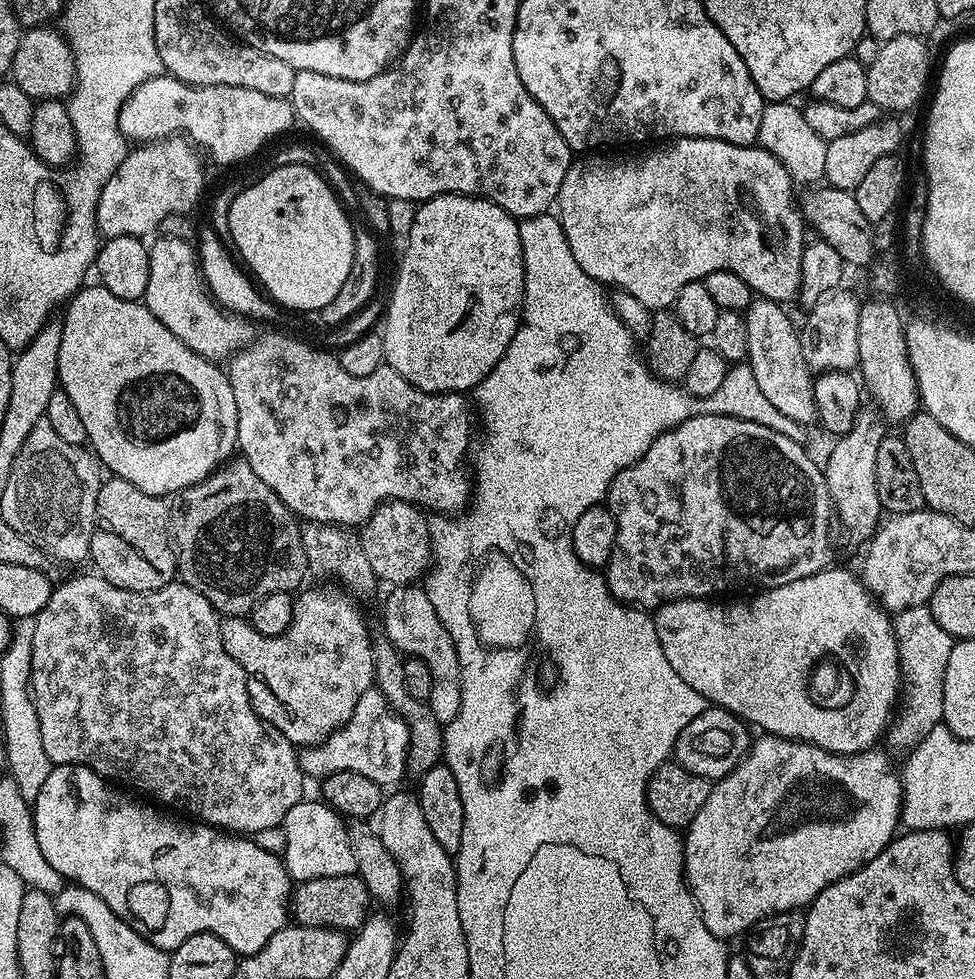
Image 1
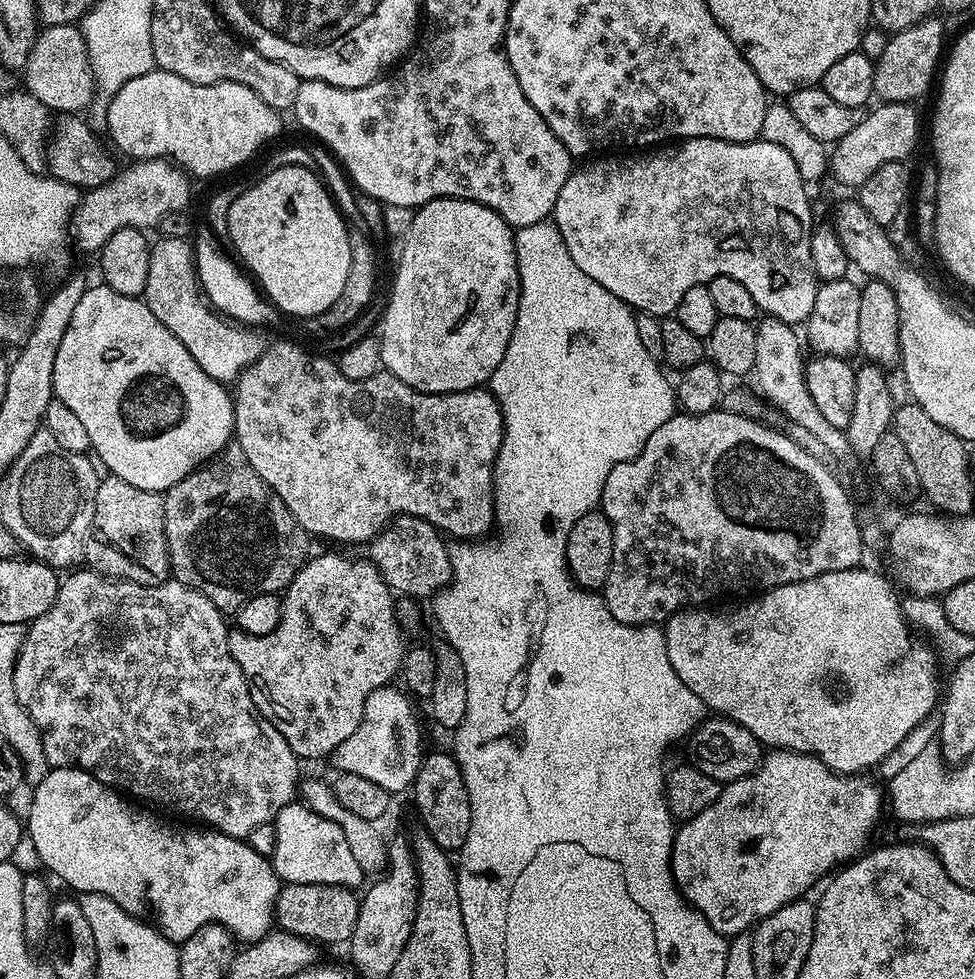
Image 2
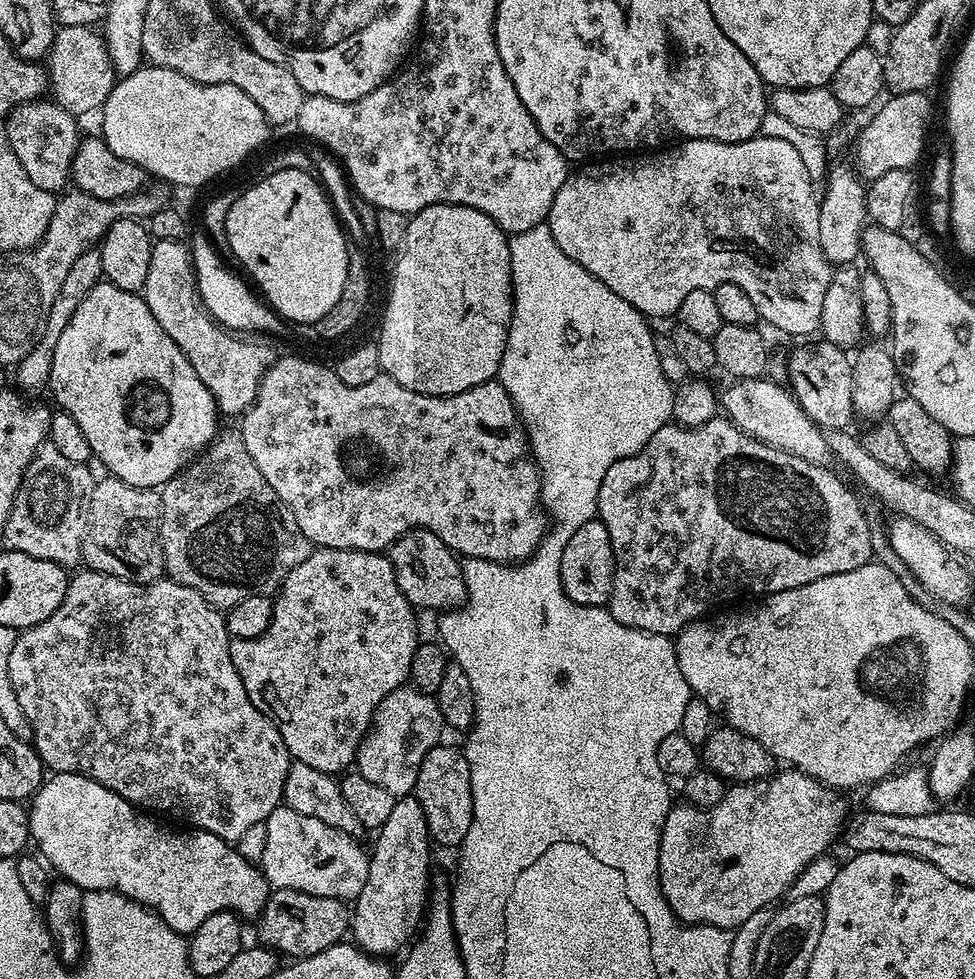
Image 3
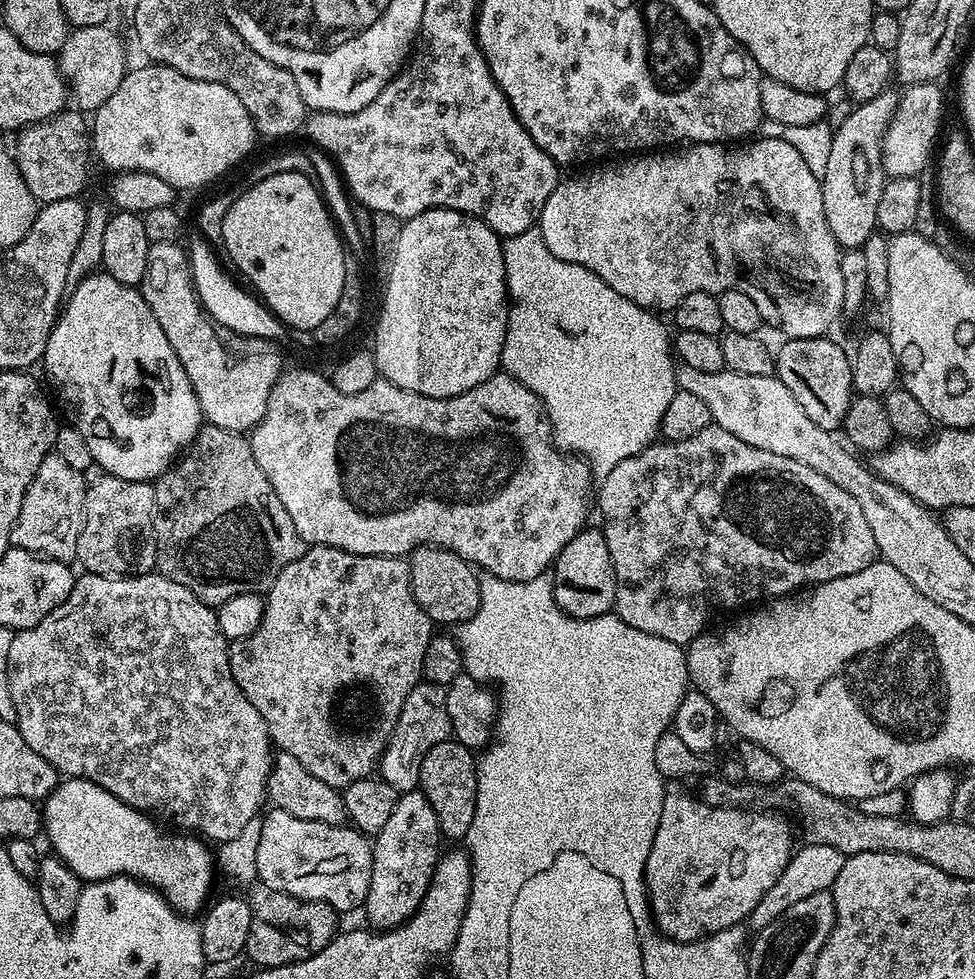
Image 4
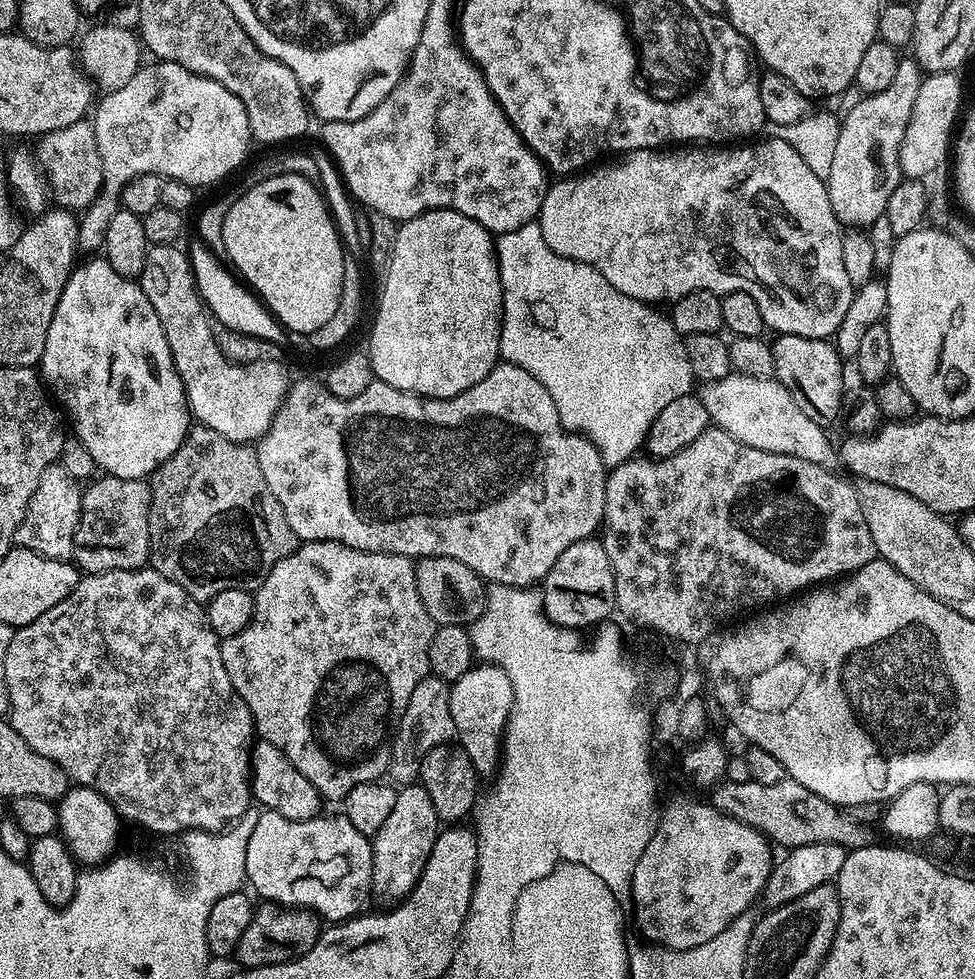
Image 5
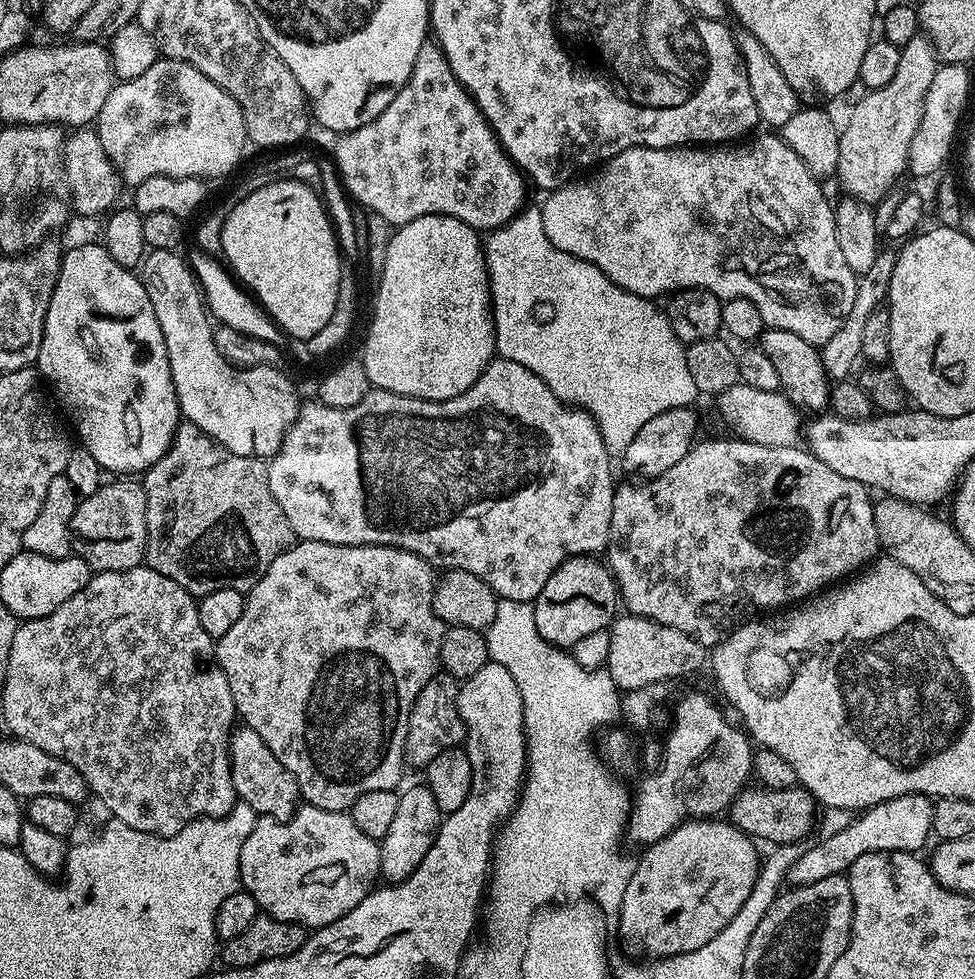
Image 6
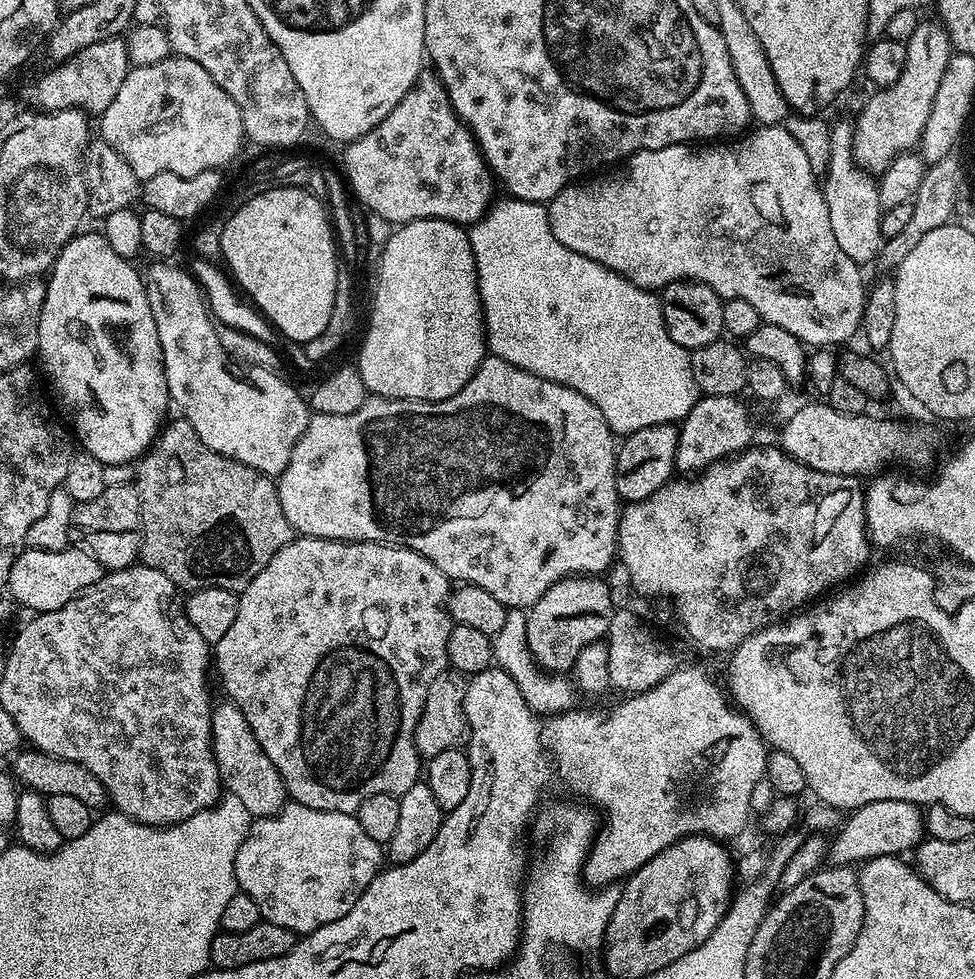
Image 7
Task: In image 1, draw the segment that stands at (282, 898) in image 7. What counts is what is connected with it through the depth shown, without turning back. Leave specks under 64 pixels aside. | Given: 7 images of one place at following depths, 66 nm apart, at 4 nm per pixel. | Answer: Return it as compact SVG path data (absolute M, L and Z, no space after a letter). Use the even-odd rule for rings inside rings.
M308 799L299 800L286 814L282 825L286 834L286 850L282 859L288 875L296 882L353 875L356 872L355 854L345 821L323 799Z

